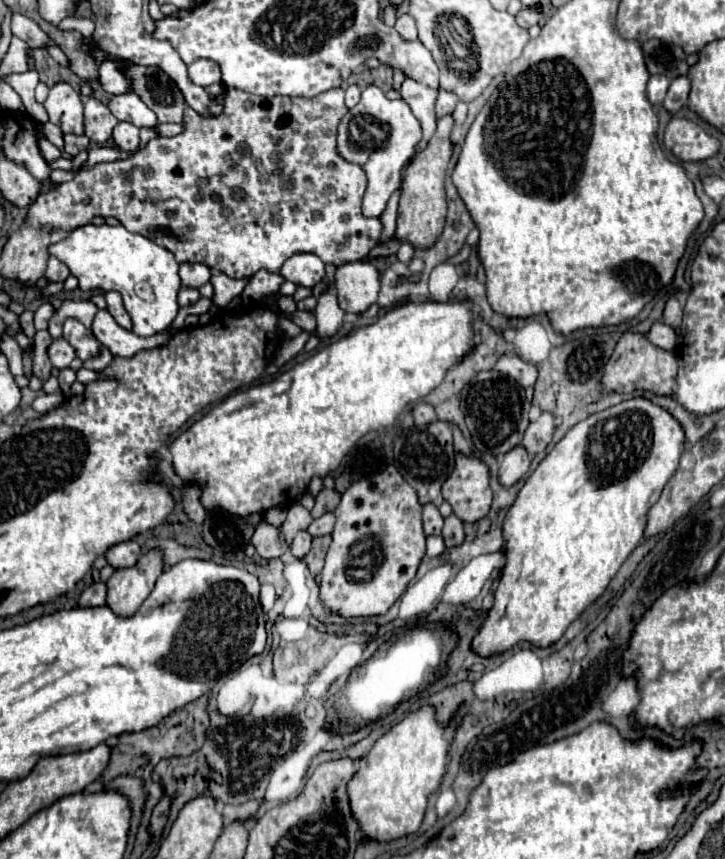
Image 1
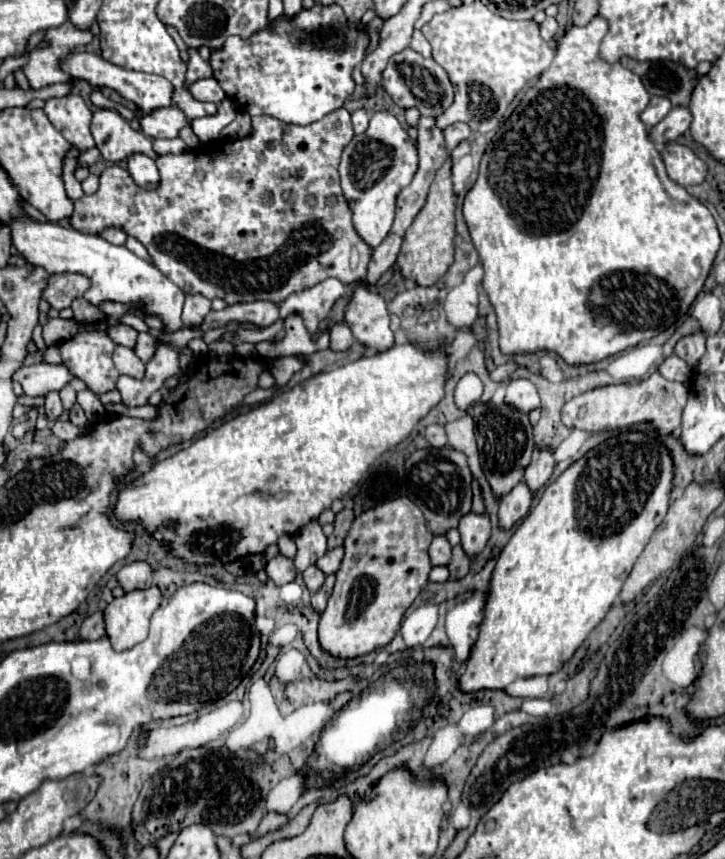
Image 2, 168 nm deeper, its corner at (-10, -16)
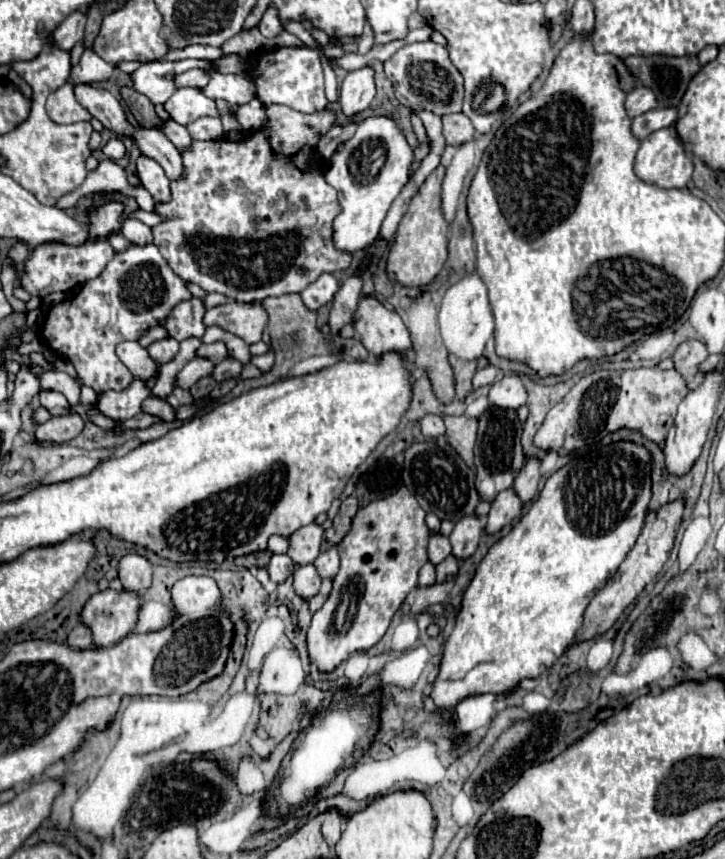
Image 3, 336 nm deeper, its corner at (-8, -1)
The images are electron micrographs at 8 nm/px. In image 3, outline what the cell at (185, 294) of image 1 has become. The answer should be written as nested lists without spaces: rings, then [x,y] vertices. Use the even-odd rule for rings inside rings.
[[[222,303],[206,311],[204,325],[218,325],[252,345],[260,341],[266,327],[266,309],[260,303]]]

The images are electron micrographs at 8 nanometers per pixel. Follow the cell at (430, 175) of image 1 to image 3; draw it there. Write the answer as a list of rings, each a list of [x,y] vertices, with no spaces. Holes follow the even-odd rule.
[[[438,165],[434,173],[430,173],[430,177],[424,181],[422,189],[418,189],[418,193],[412,197],[406,217],[402,217],[396,229],[394,243],[388,253],[386,271],[390,279],[406,287],[428,285],[438,275],[438,271],[442,269],[448,257],[448,221],[444,219],[442,203],[440,203],[442,179],[444,179],[444,165]]]

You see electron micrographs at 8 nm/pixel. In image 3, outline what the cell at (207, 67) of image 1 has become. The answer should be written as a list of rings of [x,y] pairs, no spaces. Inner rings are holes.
[[[190,69],[176,77],[176,87],[196,87],[202,89],[210,81],[210,71],[206,69]]]

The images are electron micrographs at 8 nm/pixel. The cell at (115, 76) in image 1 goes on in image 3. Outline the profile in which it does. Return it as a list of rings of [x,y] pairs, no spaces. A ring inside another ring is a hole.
[[[186,59],[150,61],[140,65],[134,73],[130,73],[130,79],[138,93],[146,95],[154,105],[158,105],[158,103],[166,103],[168,97],[176,91],[174,77],[184,71],[186,71]]]

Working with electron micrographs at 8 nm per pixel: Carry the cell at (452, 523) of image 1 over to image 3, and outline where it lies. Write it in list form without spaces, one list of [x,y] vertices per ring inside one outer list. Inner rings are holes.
[[[450,555],[450,557],[446,557],[440,565],[436,565],[436,581],[438,583],[442,583],[442,581],[448,581],[448,579],[452,579],[456,573],[458,573],[458,565],[460,565],[460,561],[454,557],[454,555]]]

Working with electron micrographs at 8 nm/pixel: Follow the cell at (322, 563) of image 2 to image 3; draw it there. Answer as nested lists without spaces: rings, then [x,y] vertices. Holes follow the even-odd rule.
[[[330,547],[328,551],[322,551],[314,561],[320,577],[334,577],[336,571],[338,571],[338,563],[340,561],[338,561],[338,549],[336,547]]]

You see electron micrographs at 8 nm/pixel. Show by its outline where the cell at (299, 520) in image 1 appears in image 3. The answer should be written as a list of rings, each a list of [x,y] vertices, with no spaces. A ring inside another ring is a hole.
[[[310,523],[296,533],[290,535],[290,549],[288,555],[296,565],[306,565],[314,563],[314,559],[320,553],[320,541],[322,541],[324,529],[318,523]]]

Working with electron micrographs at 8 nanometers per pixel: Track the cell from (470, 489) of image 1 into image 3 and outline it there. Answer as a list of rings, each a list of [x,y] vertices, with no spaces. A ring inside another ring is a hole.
[[[476,515],[470,517],[462,517],[462,521],[456,523],[452,535],[450,535],[450,543],[452,543],[452,555],[462,559],[468,559],[480,541],[480,535],[484,531],[484,521]]]

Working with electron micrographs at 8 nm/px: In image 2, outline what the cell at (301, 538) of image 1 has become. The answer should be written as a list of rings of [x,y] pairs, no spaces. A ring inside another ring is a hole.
[[[316,566],[308,568],[302,576],[304,576],[304,584],[306,584],[306,588],[308,588],[310,592],[320,590],[320,588],[322,588],[322,584],[324,584],[324,574],[322,574]]]

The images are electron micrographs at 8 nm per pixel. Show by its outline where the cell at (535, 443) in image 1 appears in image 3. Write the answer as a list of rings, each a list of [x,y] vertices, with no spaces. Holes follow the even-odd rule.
[[[528,457],[524,467],[518,471],[518,477],[514,479],[514,491],[520,495],[524,503],[528,503],[534,497],[538,481],[540,481],[540,461],[536,457]]]

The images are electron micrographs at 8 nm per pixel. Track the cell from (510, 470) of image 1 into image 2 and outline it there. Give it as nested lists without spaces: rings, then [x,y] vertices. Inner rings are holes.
[[[520,482],[512,492],[504,494],[500,500],[500,510],[498,510],[498,522],[500,528],[510,530],[518,520],[522,520],[532,504],[532,494],[528,492],[528,486]]]

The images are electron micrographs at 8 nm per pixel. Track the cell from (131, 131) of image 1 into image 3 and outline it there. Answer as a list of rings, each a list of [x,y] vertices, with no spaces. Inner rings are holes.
[[[140,155],[136,159],[136,171],[138,171],[142,185],[150,191],[154,201],[170,199],[170,179],[166,177],[166,173],[162,173],[162,167],[154,159]]]

